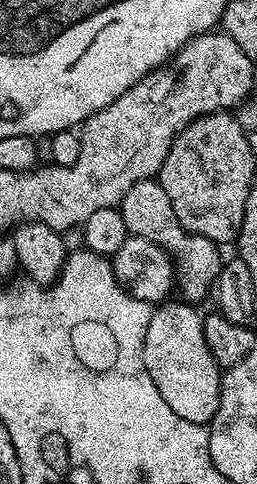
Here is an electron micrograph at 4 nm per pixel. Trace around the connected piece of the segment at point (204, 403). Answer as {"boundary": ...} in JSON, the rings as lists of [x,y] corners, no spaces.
{"boundary":[[[165,301],[155,308],[146,329],[144,364],[150,381],[158,385],[162,401],[191,423],[211,424],[218,413],[222,368],[217,365],[210,345],[206,345],[206,333],[201,312],[196,312],[191,302]]]}

